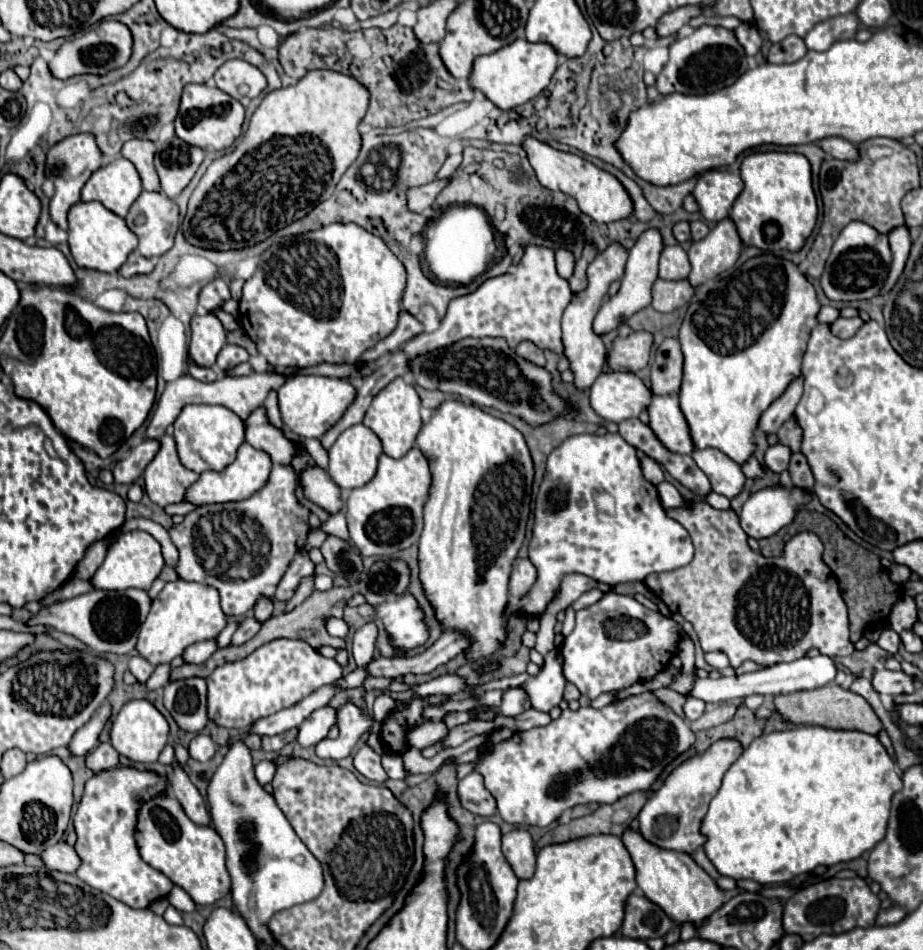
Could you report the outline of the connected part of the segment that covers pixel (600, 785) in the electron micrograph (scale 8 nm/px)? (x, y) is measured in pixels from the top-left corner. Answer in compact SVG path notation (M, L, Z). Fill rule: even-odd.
M645 692L639 696L629 696L623 702L609 704L601 710L589 706L571 712L567 708L563 710L561 718L551 720L549 726L517 732L511 740L495 744L493 752L481 764L477 764L477 770L485 778L485 788L495 796L499 814L505 822L515 826L545 828L565 810L577 804L613 804L631 792L647 790L659 772L675 756L683 754L693 742L695 734L687 728L683 718L669 712L669 706L665 706L653 692Z

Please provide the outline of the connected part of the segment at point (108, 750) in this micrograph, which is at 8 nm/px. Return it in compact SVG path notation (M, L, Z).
M99 744L97 748L93 748L93 752L89 752L89 756L85 756L85 764L93 772L109 770L119 766L119 754L111 744Z

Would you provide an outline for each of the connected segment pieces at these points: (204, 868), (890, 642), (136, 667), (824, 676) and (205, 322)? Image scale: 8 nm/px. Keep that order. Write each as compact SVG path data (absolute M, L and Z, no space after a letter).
M173 796L145 802L139 812L139 852L155 870L183 888L195 904L211 906L231 892L231 878L225 868L225 844L211 826L193 824Z
M885 629L881 633L877 644L888 653L896 654L898 652L899 645L901 644L901 639L899 634L896 633L894 630Z
M133 656L133 658L129 660L129 670L131 670L131 674L133 674L139 682L145 682L145 680L151 676L153 666L151 666L143 656Z
M817 654L813 658L805 656L805 658L799 658L799 660L793 660L793 662L767 666L767 668L761 668L757 672L749 672L749 674L741 674L741 676L731 676L731 678L721 676L717 680L699 678L689 696L701 698L705 702L725 702L725 700L741 700L741 698L747 698L751 694L787 694L787 692L811 690L811 688L831 684L835 680L835 674L837 674L835 660L831 656Z
M215 314L193 316L189 356L199 366L213 366L219 350L227 344L227 332Z

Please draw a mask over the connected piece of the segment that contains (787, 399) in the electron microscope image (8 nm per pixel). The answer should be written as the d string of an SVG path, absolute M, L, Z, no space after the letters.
M803 376L795 378L789 388L761 414L761 420L759 420L759 430L771 434L771 432L777 432L779 426L791 418L791 414L795 412L795 406L799 404L801 400L801 394L803 394Z

